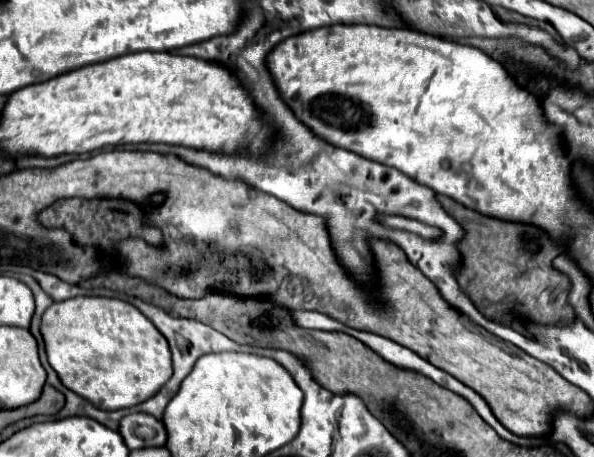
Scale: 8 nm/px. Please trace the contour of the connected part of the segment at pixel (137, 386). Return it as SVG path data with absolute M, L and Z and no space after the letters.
M77 296L53 302L41 316L39 330L47 360L63 386L101 410L131 408L149 400L173 372L165 336L135 306L117 298Z

